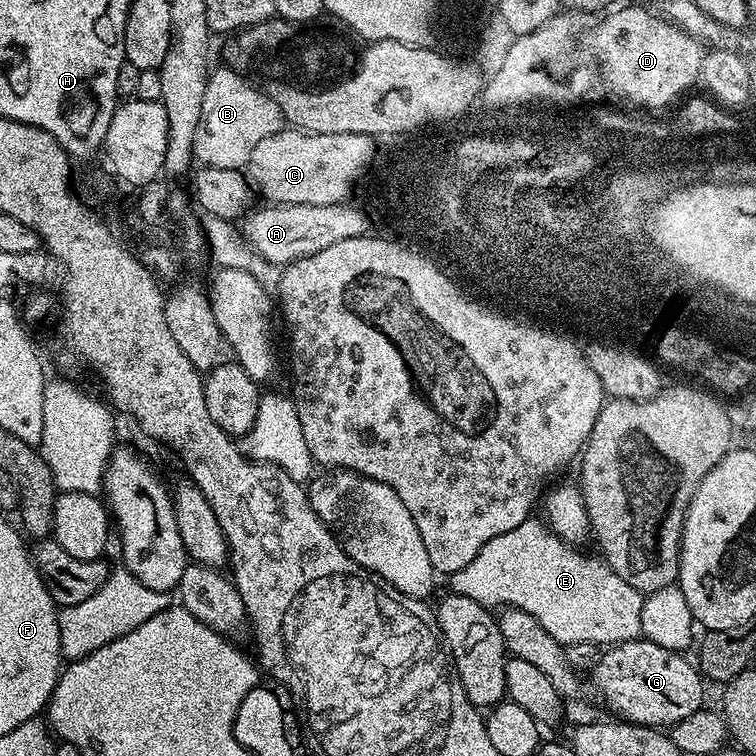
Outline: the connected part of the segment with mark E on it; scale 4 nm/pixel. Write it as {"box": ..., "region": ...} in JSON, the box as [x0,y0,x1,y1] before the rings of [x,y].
{"box":[451,518,645,646],"region":[[[530,518],[506,534],[490,538],[462,570],[451,573],[451,591],[474,598],[474,602],[489,610],[526,610],[565,646],[611,646],[637,639],[641,635],[645,597],[634,586],[622,582],[603,559],[583,556],[576,548],[579,547],[556,535],[547,523],[539,524],[536,518]]]}

